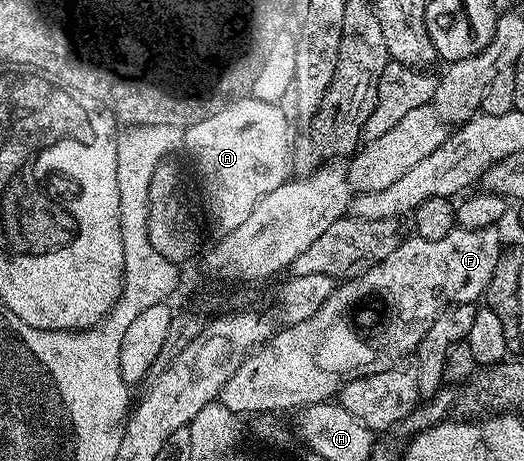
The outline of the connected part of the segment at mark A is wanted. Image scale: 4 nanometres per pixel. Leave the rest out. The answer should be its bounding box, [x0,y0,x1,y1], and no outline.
[184,98,294,233]

